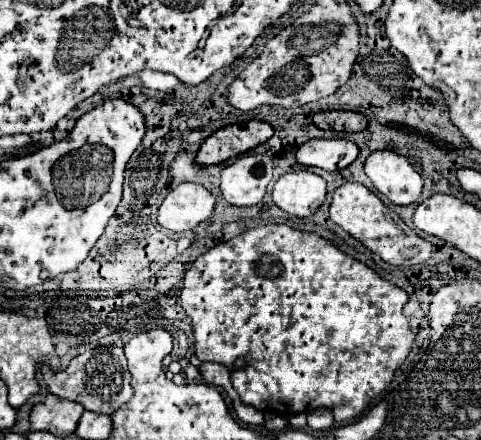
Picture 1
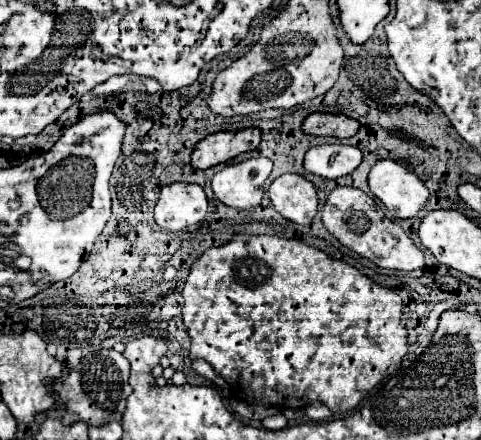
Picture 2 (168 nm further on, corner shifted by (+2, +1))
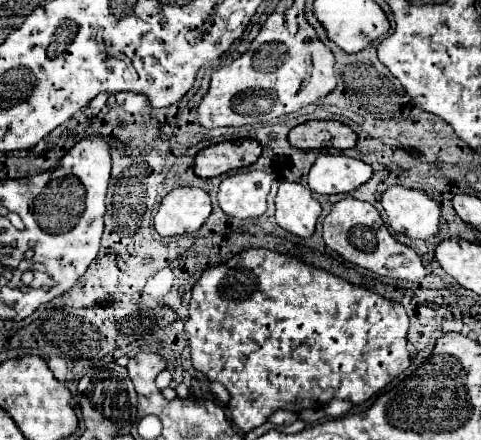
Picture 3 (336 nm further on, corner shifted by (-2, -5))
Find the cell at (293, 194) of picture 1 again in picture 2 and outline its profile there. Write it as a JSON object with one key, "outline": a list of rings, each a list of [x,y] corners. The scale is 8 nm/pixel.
{"outline":[[[283,174],[269,186],[275,210],[297,224],[309,224],[317,214],[317,186],[301,174]]]}

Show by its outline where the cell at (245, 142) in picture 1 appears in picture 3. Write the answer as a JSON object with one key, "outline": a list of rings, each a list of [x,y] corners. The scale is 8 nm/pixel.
{"outline":[[[241,138],[233,142],[221,142],[201,150],[195,158],[195,174],[199,178],[215,178],[229,170],[247,168],[261,156],[257,140]]]}

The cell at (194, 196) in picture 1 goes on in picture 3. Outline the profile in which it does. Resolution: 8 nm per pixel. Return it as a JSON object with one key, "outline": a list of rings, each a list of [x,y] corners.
{"outline":[[[175,188],[155,214],[155,230],[161,236],[181,236],[197,232],[211,214],[209,194],[201,188]]]}

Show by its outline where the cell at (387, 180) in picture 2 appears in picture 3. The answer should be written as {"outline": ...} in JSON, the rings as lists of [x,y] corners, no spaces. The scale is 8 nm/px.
{"outline":[[[391,186],[381,200],[395,232],[413,240],[427,240],[439,232],[439,206],[421,190]]]}

